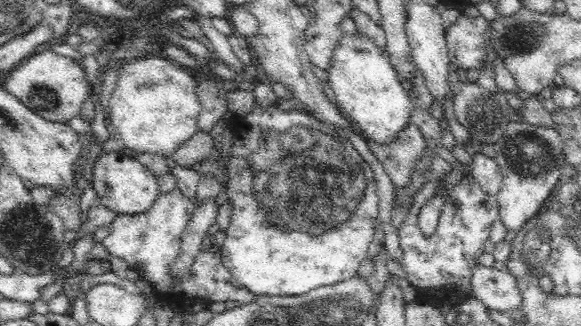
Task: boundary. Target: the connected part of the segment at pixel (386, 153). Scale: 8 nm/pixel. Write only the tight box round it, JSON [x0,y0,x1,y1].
[366,122,427,187]

